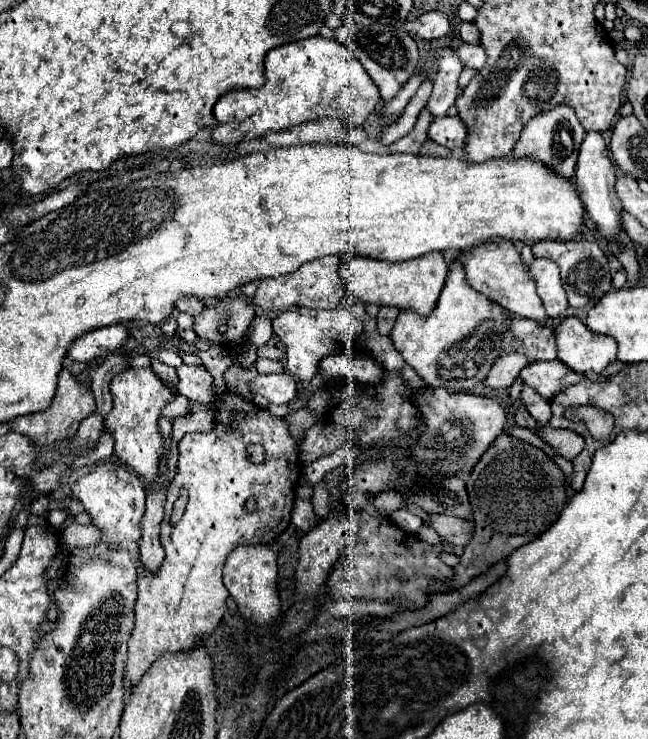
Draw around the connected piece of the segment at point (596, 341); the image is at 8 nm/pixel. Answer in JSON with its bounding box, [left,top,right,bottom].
[555,318,617,374]

